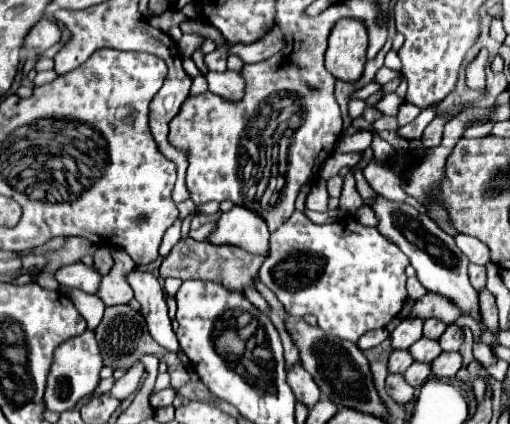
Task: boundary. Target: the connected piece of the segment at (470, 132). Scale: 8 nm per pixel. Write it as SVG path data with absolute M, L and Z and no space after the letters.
M489 122L484 125L469 127L465 131L465 134L463 135L463 137L464 138L475 138L475 137L481 137L481 136L488 135L491 132L493 126L494 126L494 123Z

